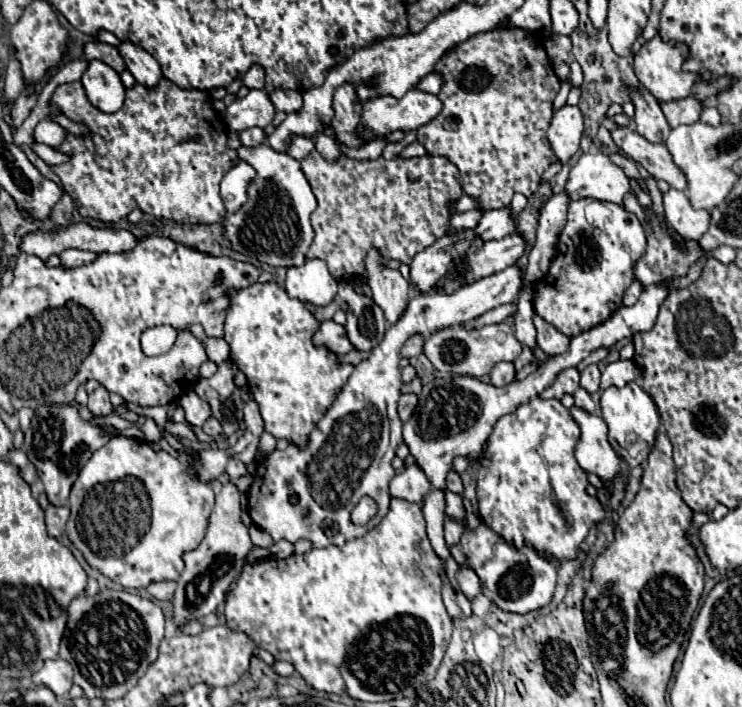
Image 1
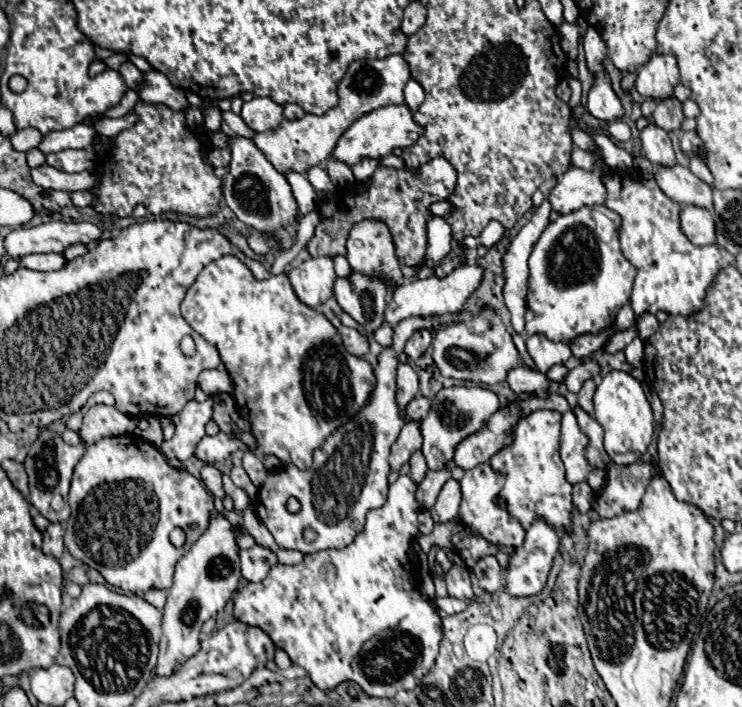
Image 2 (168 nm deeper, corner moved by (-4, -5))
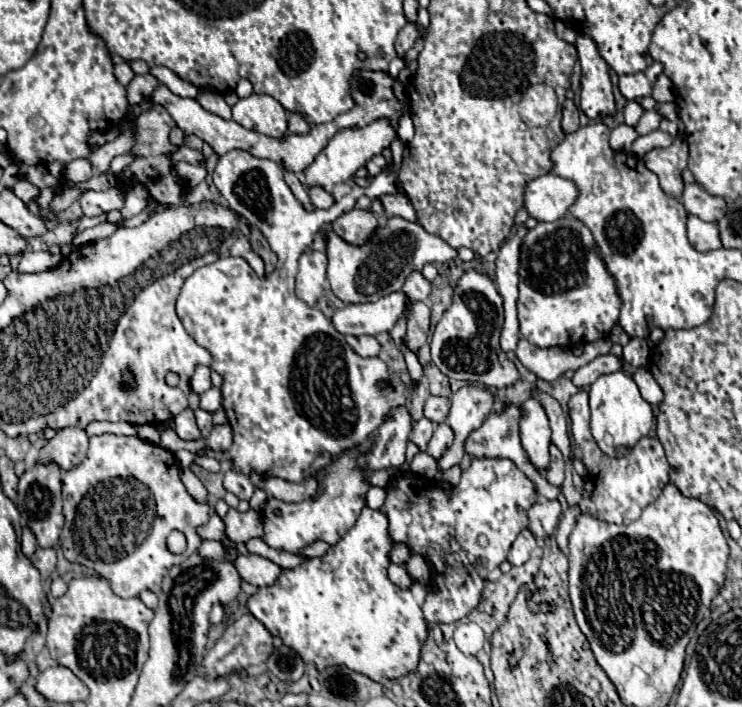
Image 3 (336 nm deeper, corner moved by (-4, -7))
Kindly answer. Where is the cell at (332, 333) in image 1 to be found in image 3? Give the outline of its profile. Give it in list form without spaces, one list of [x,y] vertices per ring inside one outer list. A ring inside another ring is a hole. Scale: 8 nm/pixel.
[[[348,335],[346,337],[346,343],[360,355],[360,357],[376,357],[378,351],[380,351],[380,345],[374,337],[370,335],[360,335],[360,337],[354,337],[354,335]]]

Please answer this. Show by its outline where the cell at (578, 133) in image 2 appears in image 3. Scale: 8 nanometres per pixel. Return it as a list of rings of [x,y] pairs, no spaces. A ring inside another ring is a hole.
[[[564,101],[564,111],[562,111],[562,129],[564,129],[564,133],[568,133],[568,131],[576,131],[576,127],[580,127],[578,109],[576,109],[574,101]]]

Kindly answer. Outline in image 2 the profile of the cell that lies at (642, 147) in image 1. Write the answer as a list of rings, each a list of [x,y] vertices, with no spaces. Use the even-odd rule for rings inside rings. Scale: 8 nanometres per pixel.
[[[674,165],[672,169],[656,171],[656,181],[660,189],[680,205],[696,205],[710,209],[712,207],[712,187],[698,179],[688,167]]]

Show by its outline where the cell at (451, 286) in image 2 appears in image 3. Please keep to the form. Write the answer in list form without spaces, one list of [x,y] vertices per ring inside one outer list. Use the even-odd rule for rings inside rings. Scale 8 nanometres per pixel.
[[[394,291],[376,303],[346,305],[338,309],[332,323],[342,335],[378,335],[390,331],[400,317],[408,317],[410,301],[404,291]]]

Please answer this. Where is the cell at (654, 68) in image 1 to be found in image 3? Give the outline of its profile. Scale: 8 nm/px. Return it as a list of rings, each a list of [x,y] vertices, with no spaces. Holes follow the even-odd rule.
[[[652,63],[646,71],[634,75],[620,75],[620,91],[630,101],[636,97],[652,95],[652,83],[656,83],[656,75],[664,71],[662,63]]]

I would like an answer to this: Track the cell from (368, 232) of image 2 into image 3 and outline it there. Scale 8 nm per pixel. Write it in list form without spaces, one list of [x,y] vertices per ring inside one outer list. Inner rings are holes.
[[[360,209],[344,213],[332,223],[332,231],[336,231],[336,235],[340,235],[340,239],[344,239],[346,243],[366,243],[368,235],[372,235],[376,227],[378,219],[370,211]]]

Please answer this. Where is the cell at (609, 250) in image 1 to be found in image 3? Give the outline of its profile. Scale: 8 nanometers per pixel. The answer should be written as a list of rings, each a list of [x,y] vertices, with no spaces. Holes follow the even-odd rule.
[[[566,215],[554,223],[538,223],[528,231],[522,243],[520,255],[520,299],[518,299],[518,319],[520,333],[524,339],[538,347],[576,347],[578,343],[590,343],[610,335],[610,329],[618,321],[620,295],[616,295],[616,281],[608,275],[600,251],[596,253],[596,243],[592,233],[580,219]]]

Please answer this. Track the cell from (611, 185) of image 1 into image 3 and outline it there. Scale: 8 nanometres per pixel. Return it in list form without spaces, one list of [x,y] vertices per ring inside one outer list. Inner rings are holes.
[[[548,173],[528,183],[524,207],[538,221],[562,219],[572,203],[576,203],[576,183],[570,179]]]

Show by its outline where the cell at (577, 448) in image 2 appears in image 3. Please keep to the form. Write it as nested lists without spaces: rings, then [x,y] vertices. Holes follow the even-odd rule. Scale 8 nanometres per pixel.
[[[556,445],[550,447],[550,467],[546,471],[546,479],[558,487],[564,483],[564,459]]]

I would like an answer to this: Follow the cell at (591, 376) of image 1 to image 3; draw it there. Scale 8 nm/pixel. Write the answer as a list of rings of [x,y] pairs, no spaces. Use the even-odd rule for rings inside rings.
[[[582,389],[568,401],[570,407],[570,421],[572,421],[572,437],[574,437],[574,457],[580,457],[586,463],[586,485],[584,495],[580,499],[582,513],[626,525],[636,521],[644,507],[660,497],[660,491],[668,483],[668,461],[664,455],[664,449],[658,439],[644,437],[638,441],[638,445],[624,457],[608,457],[600,451],[596,441],[590,435],[590,405],[588,405],[588,393]]]

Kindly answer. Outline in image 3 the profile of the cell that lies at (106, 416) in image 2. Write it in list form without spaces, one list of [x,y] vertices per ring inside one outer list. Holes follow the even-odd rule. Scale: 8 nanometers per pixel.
[[[66,427],[56,433],[54,439],[48,441],[44,449],[40,449],[38,461],[56,461],[62,469],[76,467],[88,451],[88,435],[80,427]]]

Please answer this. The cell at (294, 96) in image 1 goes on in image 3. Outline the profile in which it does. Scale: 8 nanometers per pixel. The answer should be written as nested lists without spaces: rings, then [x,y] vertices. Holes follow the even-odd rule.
[[[290,113],[290,117],[288,117],[288,129],[290,129],[290,133],[308,133],[310,125],[308,125],[308,121],[302,115]]]

